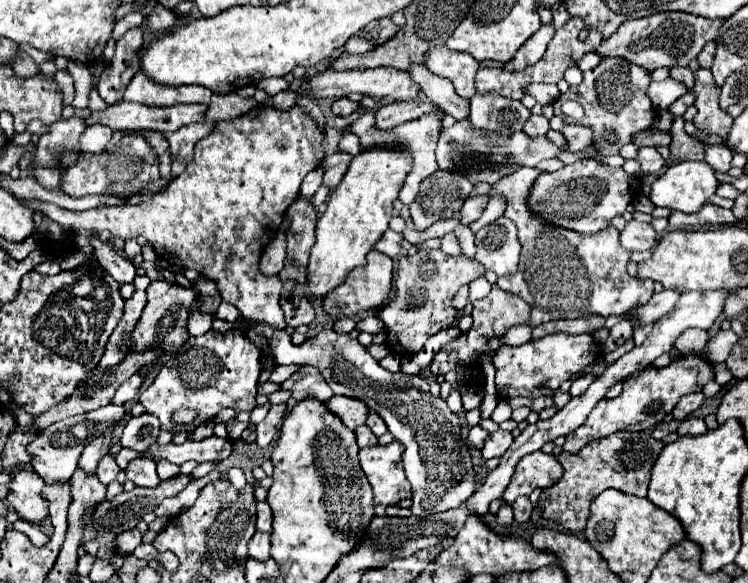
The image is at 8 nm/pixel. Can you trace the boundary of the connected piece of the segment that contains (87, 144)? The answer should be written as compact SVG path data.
M90 125L80 135L80 147L84 153L100 153L106 149L108 141L112 139L112 129L106 125Z

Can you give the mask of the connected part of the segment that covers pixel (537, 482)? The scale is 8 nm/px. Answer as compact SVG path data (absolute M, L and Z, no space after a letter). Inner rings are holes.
M544 451L530 453L516 465L516 473L502 499L506 503L514 503L518 495L530 495L536 487L552 487L562 477L562 473L564 469L554 455L548 455Z

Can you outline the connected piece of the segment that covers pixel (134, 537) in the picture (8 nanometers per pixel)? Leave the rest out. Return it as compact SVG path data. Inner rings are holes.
M132 529L132 531L124 531L118 535L116 549L122 553L132 553L140 543L142 543L142 535L136 529Z

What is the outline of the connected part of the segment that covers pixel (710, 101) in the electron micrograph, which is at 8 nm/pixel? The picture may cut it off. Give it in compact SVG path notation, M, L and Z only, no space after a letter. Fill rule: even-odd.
M698 69L694 73L694 87L690 89L696 97L697 115L694 117L694 125L698 129L702 129L706 135L716 133L720 137L726 139L728 129L732 127L732 117L728 113L724 113L718 107L718 99L720 99L720 87L714 85L714 77L710 71L706 69Z

